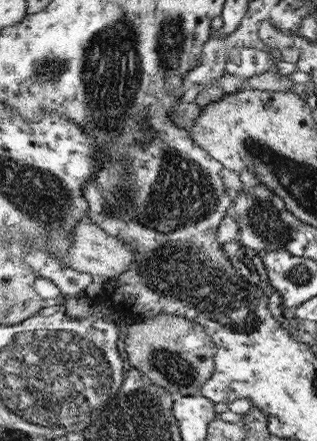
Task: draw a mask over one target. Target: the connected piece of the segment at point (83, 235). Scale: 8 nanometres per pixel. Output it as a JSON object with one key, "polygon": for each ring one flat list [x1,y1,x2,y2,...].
{"polygon":[[91,216,83,218,75,228,72,244,69,253,63,255,62,261,77,271,89,272,104,279,123,275,131,266,134,266,135,258,137,258,137,254,128,243,97,225]]}

